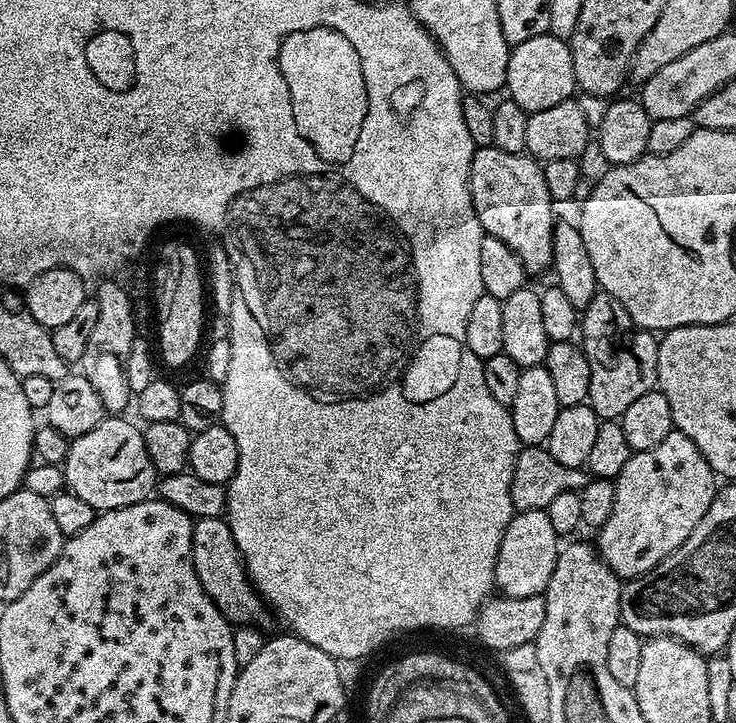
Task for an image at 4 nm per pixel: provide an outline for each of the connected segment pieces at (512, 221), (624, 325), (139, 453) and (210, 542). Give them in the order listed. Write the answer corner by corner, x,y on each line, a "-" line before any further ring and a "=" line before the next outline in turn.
495,146
477,148
472,153
468,188
485,233
510,246
510,250
518,254
525,273
547,273
552,267
552,243
558,215
552,209
555,207
550,190
546,190
541,161
527,154
506,154
506,150
=
598,290
594,298
590,298
590,306
582,309
582,319
578,324
578,332
582,339
582,347
586,354
586,362
590,362
590,390
587,403
591,404
601,420
619,420
623,412
629,408
642,394
653,391
657,387
656,367
658,366
658,340
646,328
639,328
626,314
626,306
618,302
618,298
609,292
=
120,414
105,415
104,420
90,430
90,434
75,437
68,445
62,465
67,491
94,506
97,513
134,506
149,499
158,484
150,454
146,454
143,431
124,418
=
202,518
195,521
192,525
192,565
198,574
198,582
202,582
202,590
218,606
218,610
233,626
256,626
259,620
264,616
265,601
259,592
256,591
256,585
248,576
247,569
244,568
244,559
240,557
238,546
234,542
234,534
230,530
227,519
224,518

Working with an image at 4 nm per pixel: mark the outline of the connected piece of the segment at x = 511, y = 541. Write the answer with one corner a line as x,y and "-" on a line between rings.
545,510
516,512
502,534
502,546
498,546
495,587
505,596
526,598
538,596
548,589
550,574
554,574
558,551
558,533

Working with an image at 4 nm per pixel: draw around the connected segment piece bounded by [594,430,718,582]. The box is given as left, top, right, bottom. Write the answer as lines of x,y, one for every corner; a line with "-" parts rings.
673,430
658,446
633,452
616,476
610,518
606,518
598,530
600,537
594,540
600,559
621,581
645,576
690,538
690,530
694,530
694,526
702,522
702,514
710,510
717,487
716,473
686,434

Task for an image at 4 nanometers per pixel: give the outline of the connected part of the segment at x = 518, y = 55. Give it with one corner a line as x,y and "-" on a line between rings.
545,34
526,38
526,42
515,45
509,51
506,92
514,102
518,102
518,106
522,106
524,112
531,114
549,106
558,106
558,102
573,99
576,91
574,58
569,41

